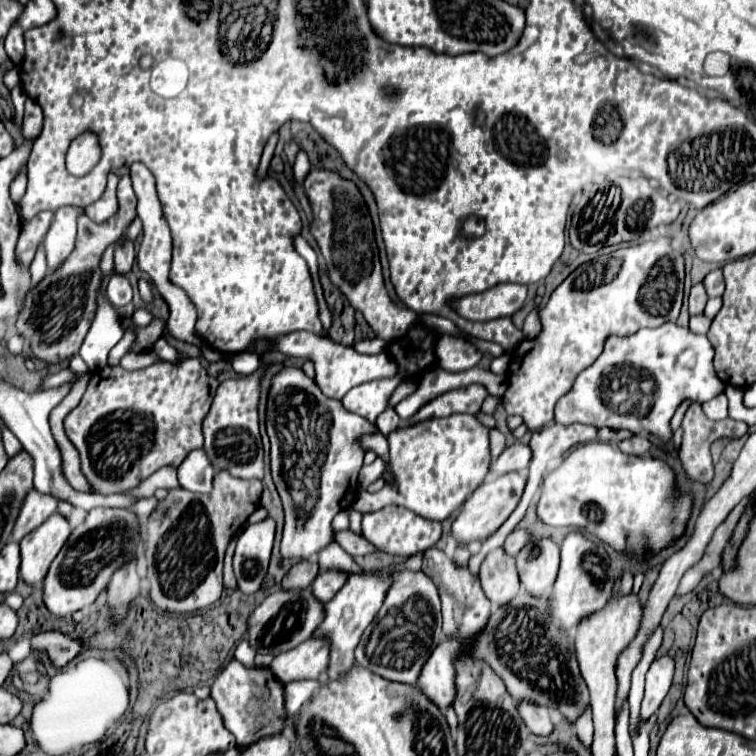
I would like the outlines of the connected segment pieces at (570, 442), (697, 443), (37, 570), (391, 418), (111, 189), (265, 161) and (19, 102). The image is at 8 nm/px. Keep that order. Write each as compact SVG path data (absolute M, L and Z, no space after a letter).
M552 423L532 433L530 439L532 461L528 467L528 483L526 483L524 499L530 501L538 493L544 475L554 467L558 467L570 449L596 439L598 439L598 427L582 425L582 423L574 423L574 425Z
M694 403L694 405L690 405L690 409L684 415L682 429L684 429L684 441L682 441L682 449L680 449L680 455L678 457L682 461L682 467L686 471L686 477L690 481L698 481L698 483L708 485L714 477L714 463L710 451L711 444L716 439L720 439L720 437L744 435L748 431L748 425L746 423L740 423L740 421L734 421L730 417L728 419L722 419L722 421L712 421L703 412L701 404Z
M60 513L48 517L42 527L24 537L24 541L20 543L20 577L26 585L44 581L50 563L68 537L70 525Z
M386 409L386 411L382 411L382 413L378 415L376 425L378 425L378 429L380 429L382 435L388 435L388 433L392 433L394 429L398 429L398 427L402 425L402 421L400 421L400 417L394 413L394 409Z
M110 173L108 187L106 187L104 195L96 203L92 203L92 205L86 207L86 215L90 219L108 219L108 217L112 217L112 213L118 211L117 185L118 177L114 173Z
M278 131L268 139L266 147L264 147L264 153L262 153L262 161L260 161L260 169L258 169L258 175L264 177L268 173L268 165L270 165L270 159L274 155L274 149L276 149L276 143L278 143Z
M18 85L11 90L11 99L15 109L14 119L12 119L12 121L14 121L14 125L16 125L16 127L20 127L20 125L22 125L24 104L27 97L28 96L24 93L21 85Z

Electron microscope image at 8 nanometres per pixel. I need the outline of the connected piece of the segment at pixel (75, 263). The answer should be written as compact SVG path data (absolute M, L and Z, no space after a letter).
M130 207L128 211L120 209L106 223L94 223L86 215L82 215L78 219L78 237L70 257L54 273L48 273L40 283L30 287L22 303L22 309L16 317L16 331L26 341L32 341L32 345L36 341L36 353L34 353L36 359L42 359L50 365L74 357L80 351L80 345L96 315L94 307L102 283L102 271L100 271L102 253L106 251L106 247L110 247L120 239L120 235L128 229L132 217L134 217L134 207Z

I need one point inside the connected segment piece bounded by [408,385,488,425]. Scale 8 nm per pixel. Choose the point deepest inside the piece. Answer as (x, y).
(466, 399)

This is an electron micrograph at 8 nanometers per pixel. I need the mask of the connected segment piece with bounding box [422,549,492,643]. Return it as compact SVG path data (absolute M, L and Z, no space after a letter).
M428 549L424 555L422 571L434 581L434 585L440 591L442 599L442 615L444 615L444 635L460 635L466 643L470 643L478 629L486 625L486 617L490 615L490 599L484 595L478 575L474 575L468 567L456 565L444 551L440 549Z

